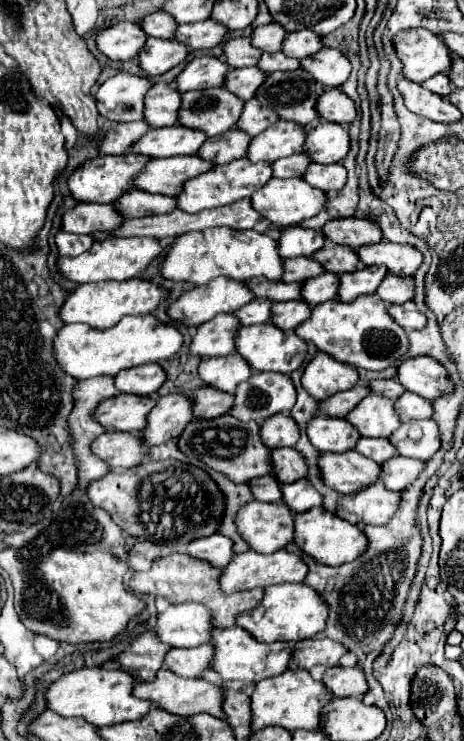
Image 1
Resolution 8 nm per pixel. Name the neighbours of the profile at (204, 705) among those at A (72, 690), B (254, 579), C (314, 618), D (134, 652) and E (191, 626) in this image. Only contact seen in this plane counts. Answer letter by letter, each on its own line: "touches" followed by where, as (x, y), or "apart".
A: touches (140, 697)
B: apart
C: apart
D: touches (155, 676)
E: apart

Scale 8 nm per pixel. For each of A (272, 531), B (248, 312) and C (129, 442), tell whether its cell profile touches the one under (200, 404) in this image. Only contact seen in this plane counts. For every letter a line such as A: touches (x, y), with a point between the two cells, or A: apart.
A: apart
B: apart
C: apart

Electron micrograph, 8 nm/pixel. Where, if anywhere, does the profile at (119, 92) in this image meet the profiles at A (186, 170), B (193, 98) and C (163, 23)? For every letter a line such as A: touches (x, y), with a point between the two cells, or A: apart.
A: apart
B: apart
C: apart

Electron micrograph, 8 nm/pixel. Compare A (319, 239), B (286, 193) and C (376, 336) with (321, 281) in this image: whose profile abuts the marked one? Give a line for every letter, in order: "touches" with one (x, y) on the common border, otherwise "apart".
A: apart
B: apart
C: touches (324, 301)

